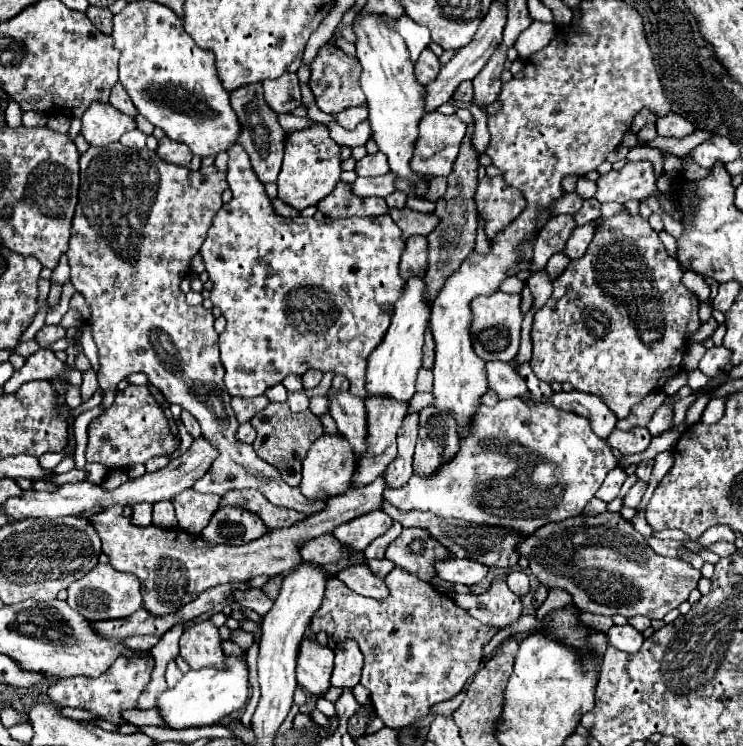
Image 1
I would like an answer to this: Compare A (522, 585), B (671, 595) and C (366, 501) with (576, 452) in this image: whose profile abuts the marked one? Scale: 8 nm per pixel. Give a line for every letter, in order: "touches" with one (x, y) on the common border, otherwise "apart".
A: apart
B: touches (551, 522)
C: touches (383, 491)

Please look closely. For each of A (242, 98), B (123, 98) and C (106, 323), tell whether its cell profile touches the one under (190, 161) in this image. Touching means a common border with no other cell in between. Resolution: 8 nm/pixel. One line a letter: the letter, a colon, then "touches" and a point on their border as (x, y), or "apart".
A: apart
B: apart
C: touches (175, 164)

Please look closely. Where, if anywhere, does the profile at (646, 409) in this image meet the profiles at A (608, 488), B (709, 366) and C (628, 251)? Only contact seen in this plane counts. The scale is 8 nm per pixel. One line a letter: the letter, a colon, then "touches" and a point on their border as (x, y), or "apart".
A: apart
B: apart
C: touches (640, 403)

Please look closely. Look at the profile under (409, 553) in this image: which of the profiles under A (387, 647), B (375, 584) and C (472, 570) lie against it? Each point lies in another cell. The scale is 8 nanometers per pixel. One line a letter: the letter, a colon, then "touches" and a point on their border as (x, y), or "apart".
A: touches (423, 580)
B: apart
C: touches (435, 567)

